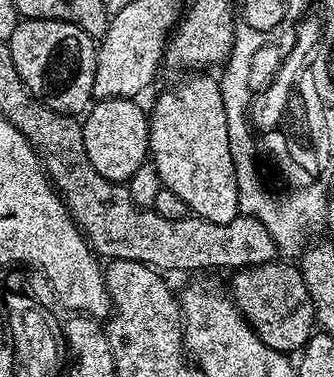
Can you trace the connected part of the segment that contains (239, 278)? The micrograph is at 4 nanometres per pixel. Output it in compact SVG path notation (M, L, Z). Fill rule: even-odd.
M273 261L235 272L230 286L230 298L255 329L256 335L270 349L285 353L299 352L308 344L317 326L314 305L307 292L306 281L299 266Z

